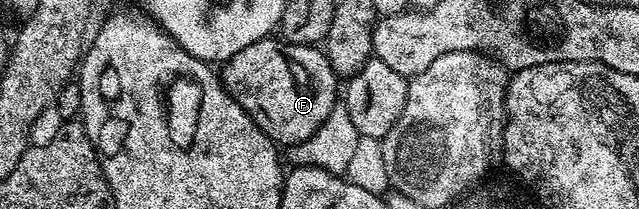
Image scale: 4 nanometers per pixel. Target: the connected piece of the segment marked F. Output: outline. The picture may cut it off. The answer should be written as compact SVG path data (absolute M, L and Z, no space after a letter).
M276 37L259 39L254 41L254 45L246 45L242 53L234 53L234 57L230 57L223 64L222 82L224 88L236 98L236 103L242 105L242 109L246 109L246 113L254 121L254 125L258 125L258 129L267 133L273 143L277 145L285 143L285 148L291 149L297 143L310 138L338 106L338 87L336 91L338 76L327 54L321 48L319 51L319 46L277 39Z

